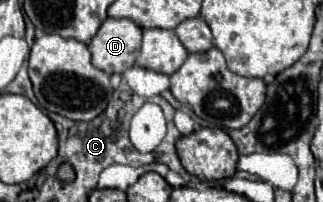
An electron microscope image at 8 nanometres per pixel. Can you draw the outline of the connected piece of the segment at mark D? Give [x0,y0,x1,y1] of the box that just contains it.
[88,17,142,75]

